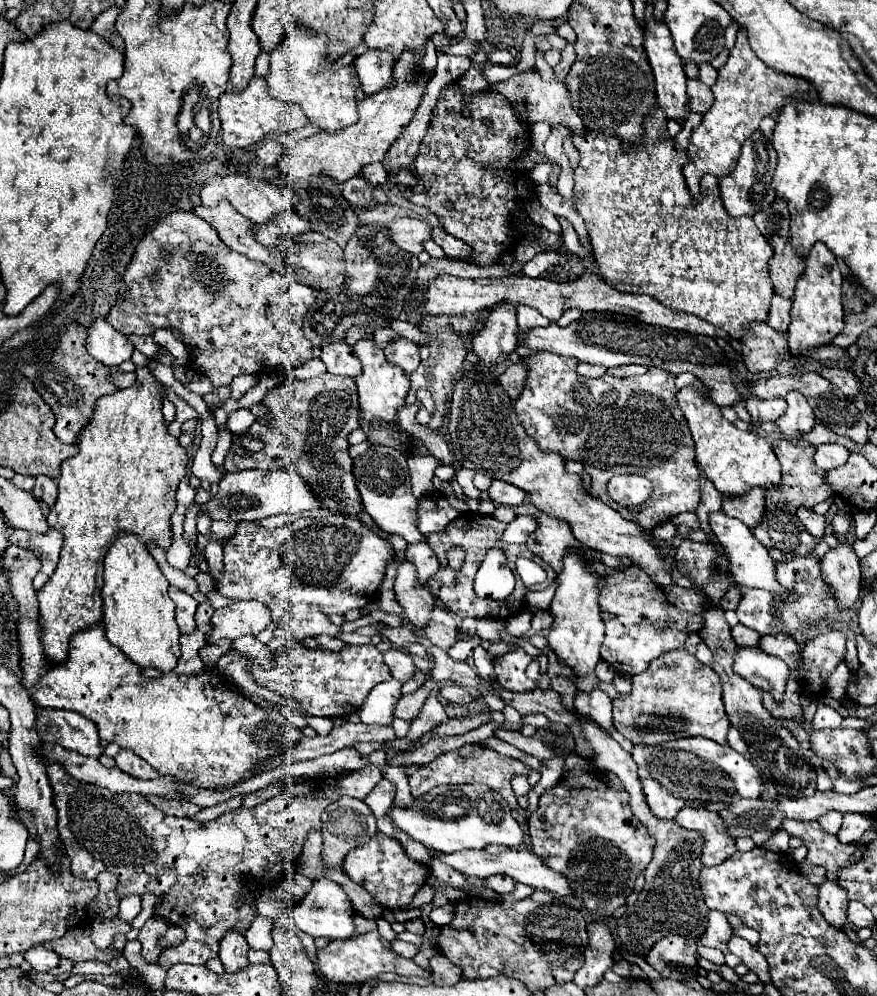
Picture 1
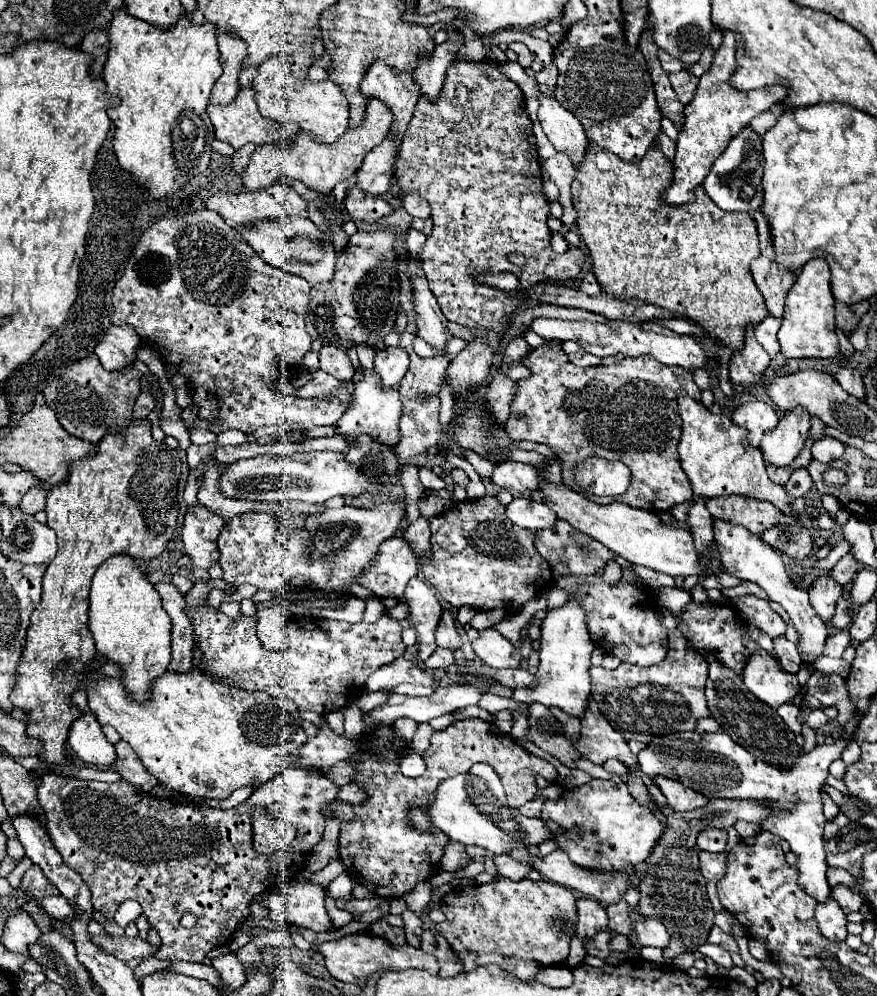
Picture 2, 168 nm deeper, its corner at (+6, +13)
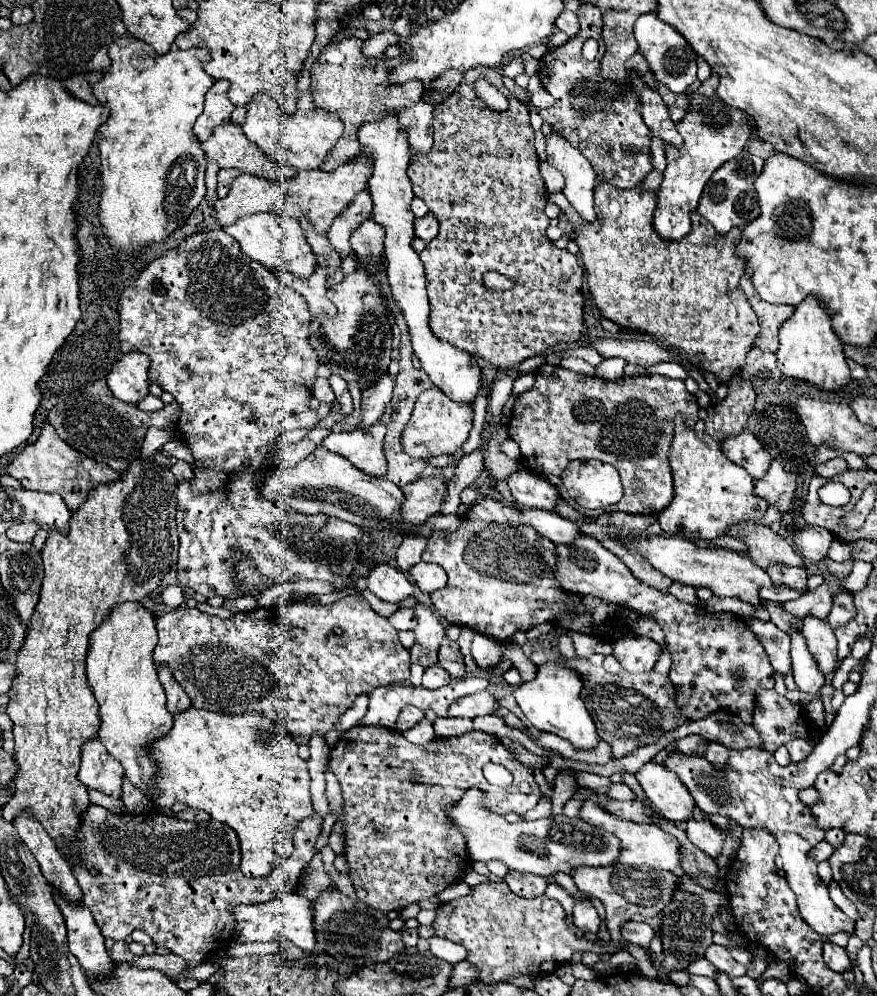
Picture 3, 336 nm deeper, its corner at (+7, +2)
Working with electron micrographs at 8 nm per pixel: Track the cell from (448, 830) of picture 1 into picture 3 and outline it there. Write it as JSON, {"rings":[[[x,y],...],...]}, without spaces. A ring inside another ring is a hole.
{"rings":[[[470,788],[462,800],[458,800],[450,812],[450,822],[466,838],[466,850],[472,862],[500,860],[510,870],[532,872],[538,876],[552,876],[554,872],[570,872],[578,866],[610,866],[618,856],[618,838],[592,828],[584,820],[568,816],[550,816],[534,822],[510,824],[504,816],[498,816],[484,806],[486,794],[480,788]]]}

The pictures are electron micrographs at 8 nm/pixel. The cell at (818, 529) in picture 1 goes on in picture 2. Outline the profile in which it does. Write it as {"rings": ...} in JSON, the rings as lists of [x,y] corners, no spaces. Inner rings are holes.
{"rings":[[[681,393],[677,397],[677,401],[679,401],[679,415],[683,419],[681,439],[677,445],[677,459],[685,471],[685,475],[691,481],[693,497],[687,503],[671,507],[673,519],[677,519],[679,523],[685,523],[693,501],[697,501],[699,497],[709,501],[709,499],[721,497],[721,495],[741,495],[741,497],[749,497],[749,499],[769,501],[785,515],[791,515],[789,507],[791,507],[793,499],[787,495],[787,491],[781,485],[773,483],[767,477],[763,453],[757,447],[751,447],[747,443],[747,439],[745,439],[747,431],[743,427],[733,425],[733,421],[725,413],[715,415],[707,407],[703,407],[703,403],[687,397],[685,393]]]}

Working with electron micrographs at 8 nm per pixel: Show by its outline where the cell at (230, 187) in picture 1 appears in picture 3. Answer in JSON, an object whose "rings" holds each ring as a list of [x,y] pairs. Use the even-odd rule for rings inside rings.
{"rings":[[[260,212],[260,214],[244,216],[230,226],[224,226],[222,230],[238,240],[240,250],[246,256],[258,260],[268,270],[284,270],[284,272],[292,272],[298,278],[308,278],[316,266],[316,256],[308,246],[306,234],[296,218],[280,216],[272,212]]]}

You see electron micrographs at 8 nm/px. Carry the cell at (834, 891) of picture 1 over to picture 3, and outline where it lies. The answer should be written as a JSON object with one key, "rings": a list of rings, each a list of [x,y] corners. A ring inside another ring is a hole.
{"rings":[[[830,940],[824,942],[824,962],[826,962],[834,972],[840,972],[840,974],[846,972],[846,970],[852,966],[846,948],[836,946],[836,944],[832,944]]]}

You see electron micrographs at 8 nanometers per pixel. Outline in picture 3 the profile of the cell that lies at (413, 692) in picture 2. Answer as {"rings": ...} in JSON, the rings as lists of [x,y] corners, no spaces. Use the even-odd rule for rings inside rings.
{"rings":[[[406,706],[402,712],[400,712],[400,716],[398,716],[398,722],[396,722],[396,730],[398,732],[406,732],[406,730],[410,730],[412,726],[416,726],[420,720],[422,720],[422,710],[420,708],[416,708],[416,706]]]}

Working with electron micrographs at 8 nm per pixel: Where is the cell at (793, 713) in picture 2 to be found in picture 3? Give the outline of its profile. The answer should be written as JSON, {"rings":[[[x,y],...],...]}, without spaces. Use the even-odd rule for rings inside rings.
{"rings":[[[804,738],[790,740],[790,742],[786,744],[786,748],[788,748],[788,752],[790,752],[792,762],[802,762],[802,760],[812,752],[812,744],[810,744],[808,740],[804,740]]]}

